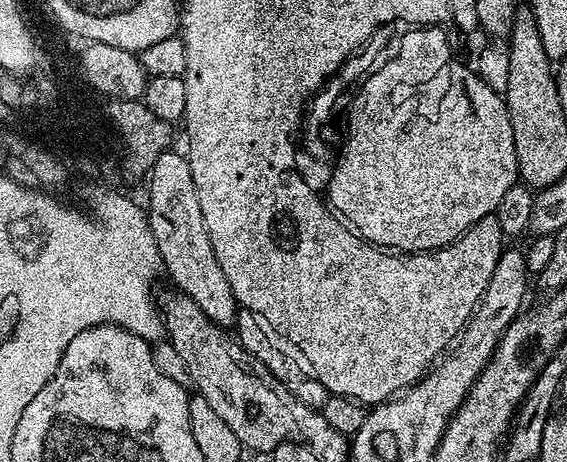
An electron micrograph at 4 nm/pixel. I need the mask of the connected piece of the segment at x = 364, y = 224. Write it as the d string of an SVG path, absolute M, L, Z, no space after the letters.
M444 26L438 31L420 31L409 35L409 38L405 39L398 59L381 71L383 75L376 75L379 81L383 77L387 79L387 91L381 89L383 87L381 83L377 85L371 81L368 87L365 87L365 91L361 93L361 97L365 99L359 99L355 107L359 115L355 116L353 130L350 131L349 147L346 148L341 166L337 169L337 176L331 185L331 201L328 206L368 243L394 253L428 253L449 247L459 236L466 235L480 219L494 214L500 199L503 198L503 193L507 193L507 189L511 189L519 179L515 161L515 137L511 133L511 117L507 113L505 100L497 89L489 88L480 79L472 66L464 67L459 60L453 59L447 35Z

